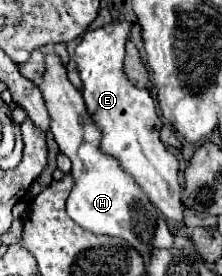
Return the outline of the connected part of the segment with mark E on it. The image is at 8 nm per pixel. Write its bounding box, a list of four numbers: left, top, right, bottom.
[73,22,185,226]

